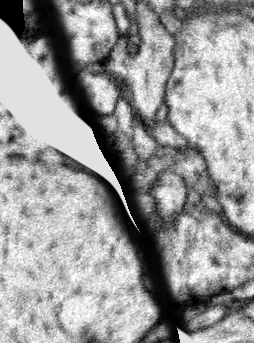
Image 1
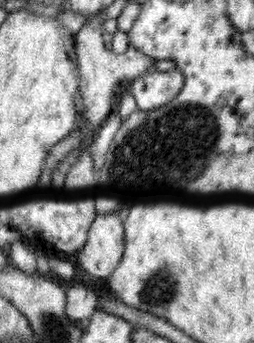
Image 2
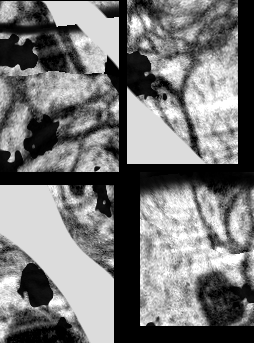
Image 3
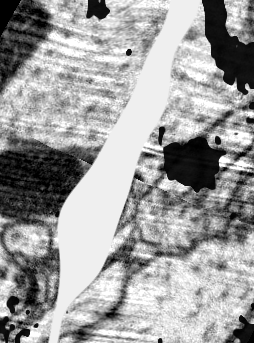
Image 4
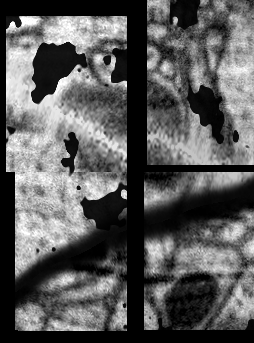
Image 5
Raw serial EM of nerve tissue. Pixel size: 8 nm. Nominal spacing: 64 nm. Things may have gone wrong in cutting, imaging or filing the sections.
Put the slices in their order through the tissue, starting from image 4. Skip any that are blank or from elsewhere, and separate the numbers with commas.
4, 1, 2, 5, 3

